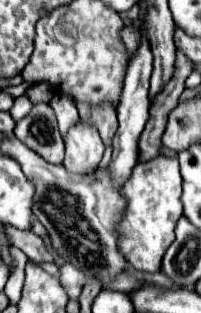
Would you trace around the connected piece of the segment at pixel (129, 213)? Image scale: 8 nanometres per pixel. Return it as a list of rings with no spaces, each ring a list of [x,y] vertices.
[[[156,156],[154,160],[140,162],[134,168],[132,178],[122,188],[128,206],[124,210],[124,220],[120,226],[120,250],[130,266],[144,272],[158,272],[162,266],[162,256],[174,242],[174,228],[182,216],[182,178],[178,168],[178,158]]]

